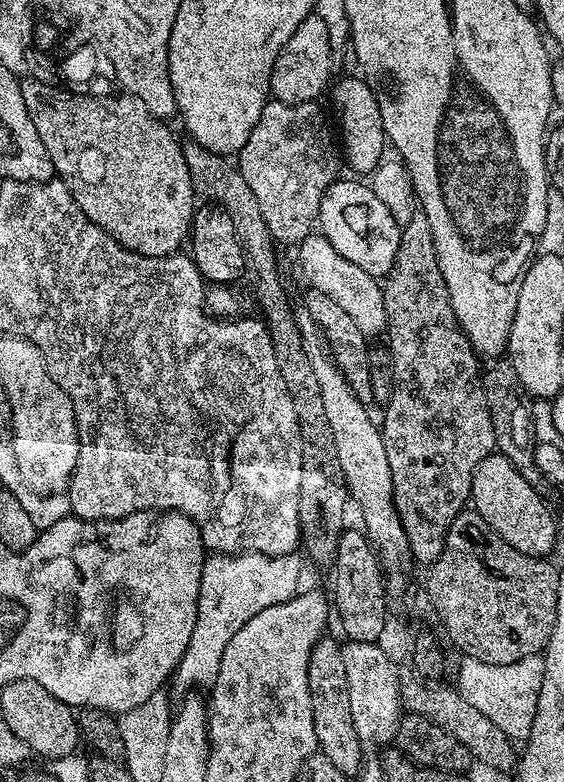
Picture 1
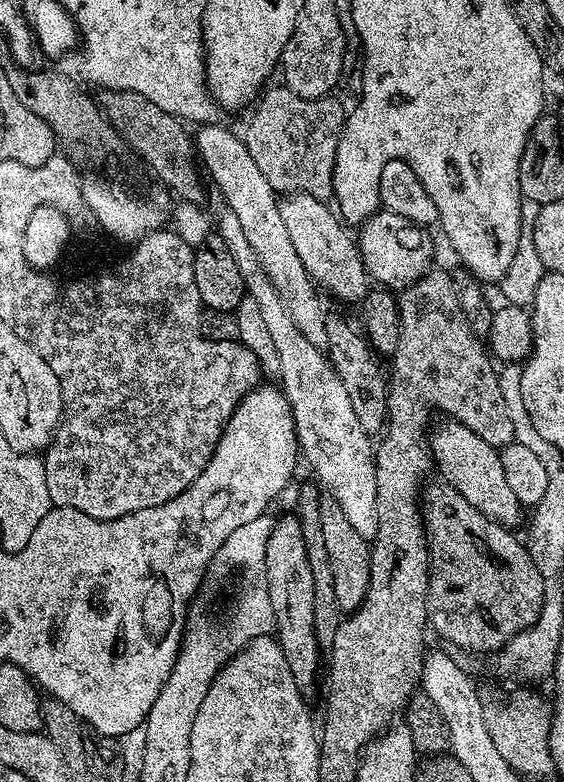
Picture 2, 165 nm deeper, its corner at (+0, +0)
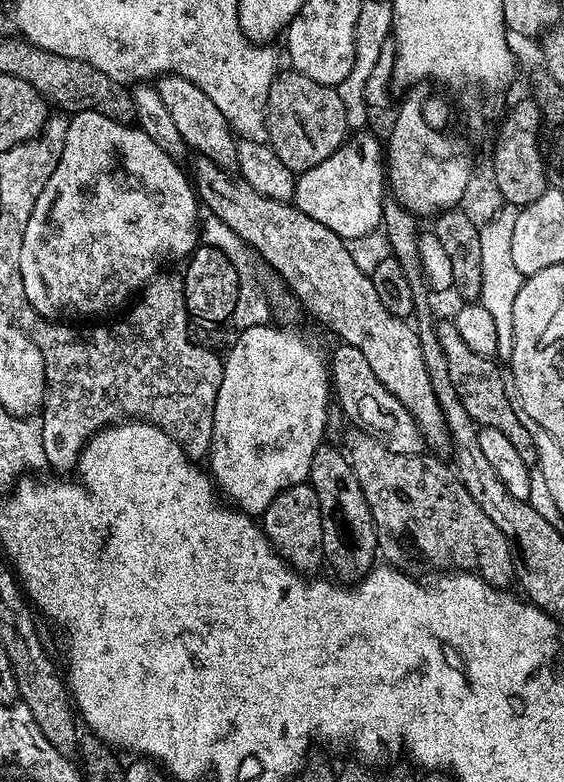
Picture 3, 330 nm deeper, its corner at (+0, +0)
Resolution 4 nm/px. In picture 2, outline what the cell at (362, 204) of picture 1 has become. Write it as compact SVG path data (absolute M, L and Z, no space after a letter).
M377 210L358 228L358 247L364 269L377 285L389 290L409 288L429 271L432 260L432 240L423 227L411 224L402 214Z

